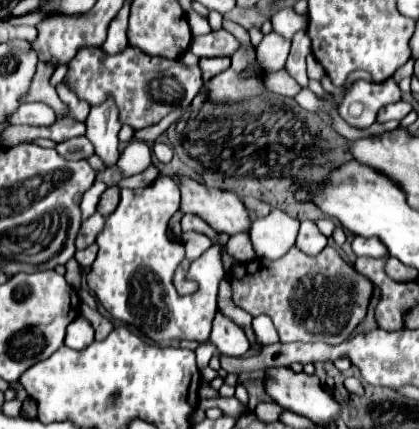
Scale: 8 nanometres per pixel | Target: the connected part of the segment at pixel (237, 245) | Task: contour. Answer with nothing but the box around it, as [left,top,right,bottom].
[227,231,255,263]

